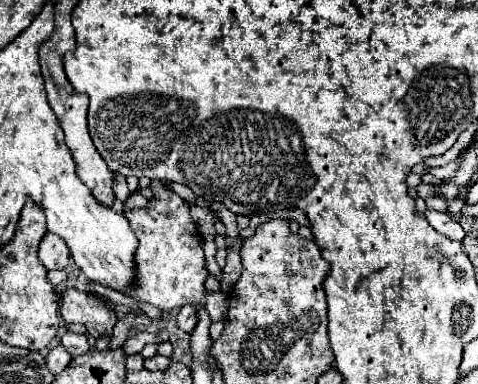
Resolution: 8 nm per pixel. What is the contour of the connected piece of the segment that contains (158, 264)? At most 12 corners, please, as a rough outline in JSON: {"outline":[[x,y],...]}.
{"outline":[[163,181],[125,211],[139,239],[135,299],[205,305],[209,271],[189,207]]}

